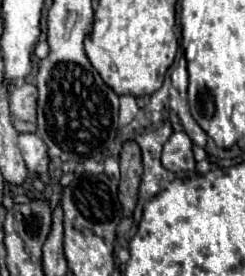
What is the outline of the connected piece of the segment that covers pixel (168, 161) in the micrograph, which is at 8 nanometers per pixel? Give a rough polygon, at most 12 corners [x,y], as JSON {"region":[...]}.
{"region":[[173,133],[163,145],[165,169],[193,171],[193,143],[187,133]]}

